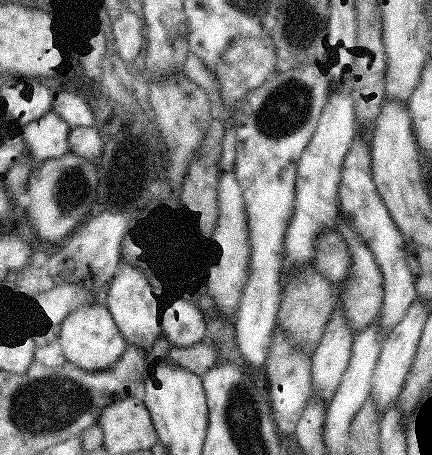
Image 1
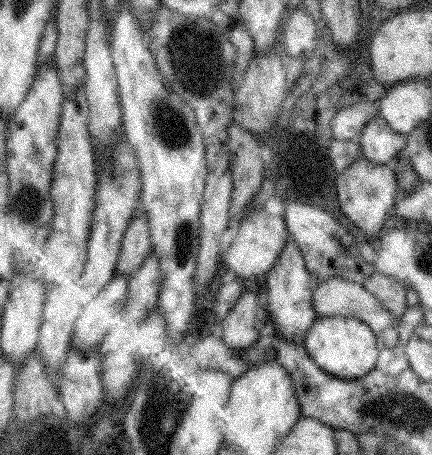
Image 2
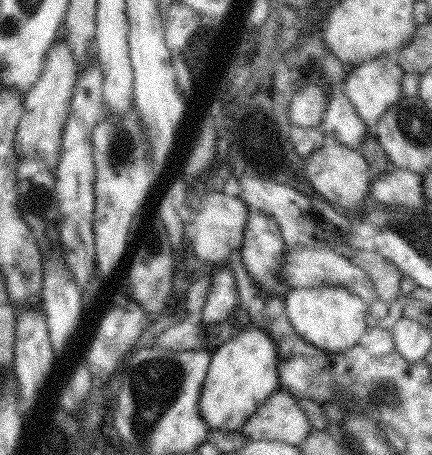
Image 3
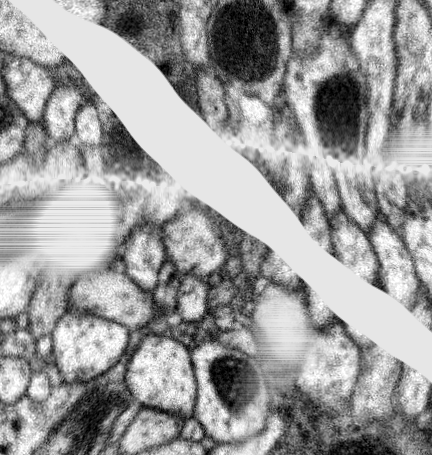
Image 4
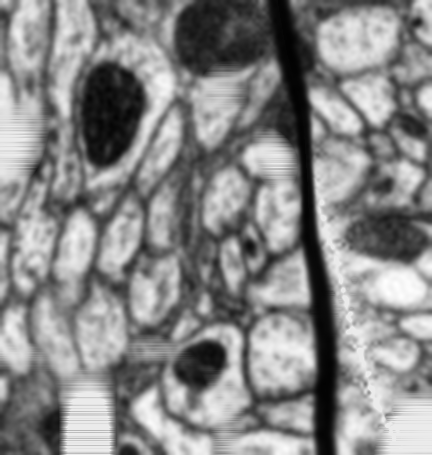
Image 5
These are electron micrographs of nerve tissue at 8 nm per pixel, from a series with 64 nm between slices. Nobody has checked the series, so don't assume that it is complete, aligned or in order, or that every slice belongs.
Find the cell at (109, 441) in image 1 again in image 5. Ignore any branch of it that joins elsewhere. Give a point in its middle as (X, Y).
(308, 414)

